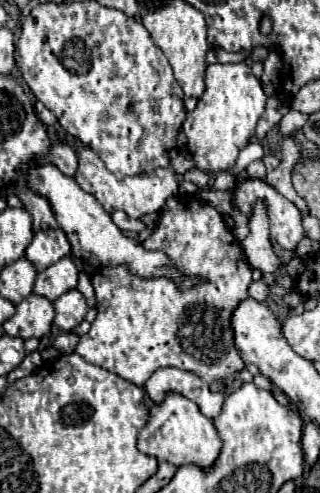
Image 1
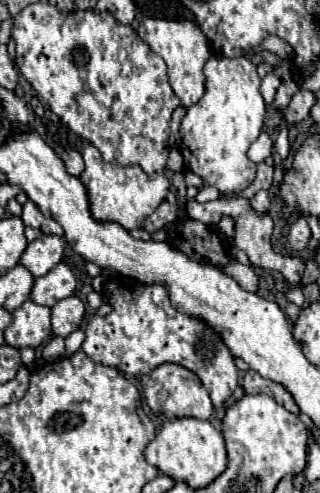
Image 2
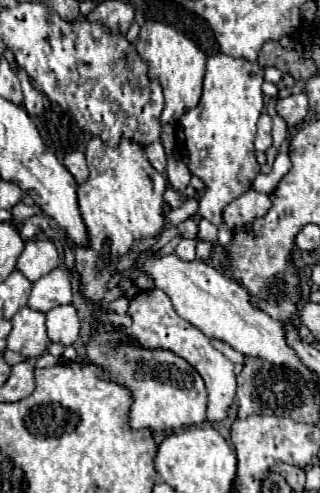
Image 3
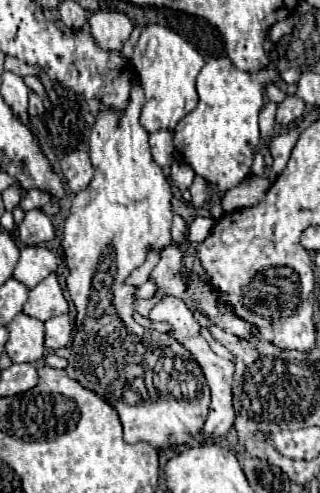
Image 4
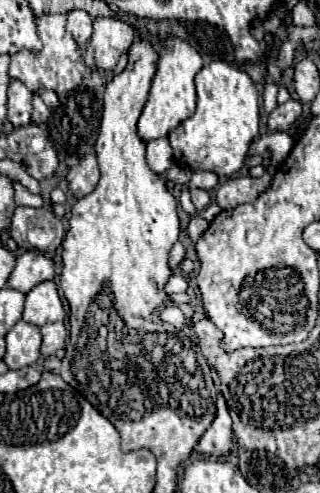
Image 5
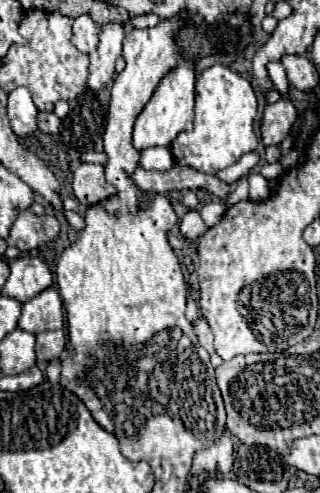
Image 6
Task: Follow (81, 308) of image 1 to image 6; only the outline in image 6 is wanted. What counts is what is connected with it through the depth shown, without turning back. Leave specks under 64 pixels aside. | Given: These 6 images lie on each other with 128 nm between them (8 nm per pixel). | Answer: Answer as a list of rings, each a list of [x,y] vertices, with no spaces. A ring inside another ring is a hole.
[[[48,330],[48,332],[40,332],[36,334],[36,358],[38,364],[44,366],[50,360],[56,360],[60,356],[60,352],[66,346],[66,336],[62,330]]]

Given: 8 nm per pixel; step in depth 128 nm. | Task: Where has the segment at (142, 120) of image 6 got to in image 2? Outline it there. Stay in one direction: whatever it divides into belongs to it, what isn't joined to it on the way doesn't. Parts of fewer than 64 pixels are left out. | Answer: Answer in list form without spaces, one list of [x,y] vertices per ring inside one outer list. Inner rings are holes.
[[[144,18],[138,28],[140,40],[144,40],[158,56],[164,58],[168,66],[168,78],[174,94],[180,100],[180,106],[190,108],[196,104],[205,92],[205,76],[202,72],[206,60],[212,56],[210,44],[202,30],[188,22],[188,20],[158,20],[158,18]]]

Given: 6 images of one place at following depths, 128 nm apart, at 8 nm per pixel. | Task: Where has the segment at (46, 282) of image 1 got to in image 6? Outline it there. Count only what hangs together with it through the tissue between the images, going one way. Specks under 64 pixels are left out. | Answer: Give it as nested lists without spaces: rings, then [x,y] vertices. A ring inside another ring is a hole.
[[[46,288],[22,306],[22,316],[18,328],[30,334],[40,334],[44,330],[58,330],[64,326],[62,300],[54,288]]]

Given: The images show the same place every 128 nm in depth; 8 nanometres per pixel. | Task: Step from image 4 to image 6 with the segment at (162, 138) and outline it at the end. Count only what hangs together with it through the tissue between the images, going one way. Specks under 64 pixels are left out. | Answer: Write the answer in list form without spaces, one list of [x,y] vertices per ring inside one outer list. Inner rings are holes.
[[[146,148],[140,152],[138,166],[144,170],[166,172],[166,170],[174,168],[174,158],[172,158],[170,148]]]

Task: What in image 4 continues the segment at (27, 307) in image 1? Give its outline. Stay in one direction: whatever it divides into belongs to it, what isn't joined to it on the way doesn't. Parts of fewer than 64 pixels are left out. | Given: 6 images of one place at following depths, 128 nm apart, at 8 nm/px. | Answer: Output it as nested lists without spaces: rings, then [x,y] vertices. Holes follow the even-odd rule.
[[[18,314],[10,324],[8,324],[8,342],[6,342],[6,354],[10,356],[12,362],[36,362],[44,356],[44,324],[36,318],[30,318],[26,314]]]

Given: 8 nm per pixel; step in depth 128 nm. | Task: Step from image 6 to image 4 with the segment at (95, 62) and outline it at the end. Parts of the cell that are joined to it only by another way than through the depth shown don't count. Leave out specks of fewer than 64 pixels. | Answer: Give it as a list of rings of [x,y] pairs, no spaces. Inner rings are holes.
[[[98,10],[90,14],[88,24],[92,30],[92,38],[106,52],[122,50],[124,42],[130,38],[130,32],[134,28],[126,14],[112,10]]]

